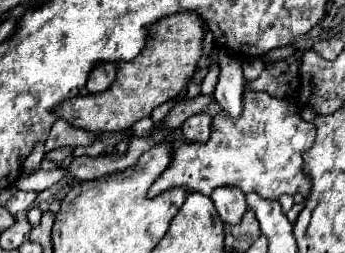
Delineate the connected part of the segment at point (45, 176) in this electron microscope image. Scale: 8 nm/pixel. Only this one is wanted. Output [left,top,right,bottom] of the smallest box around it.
[17,168,67,192]

